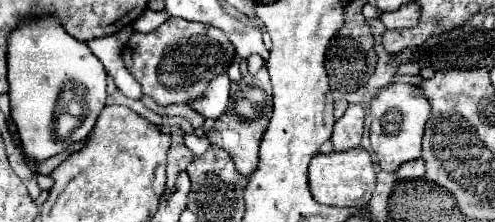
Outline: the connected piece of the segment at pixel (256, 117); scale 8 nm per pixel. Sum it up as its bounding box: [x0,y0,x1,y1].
[208,67,272,177]

